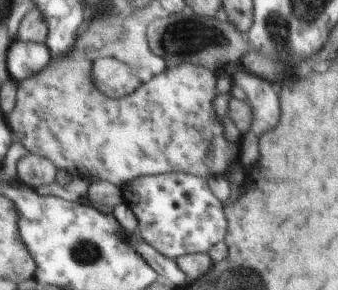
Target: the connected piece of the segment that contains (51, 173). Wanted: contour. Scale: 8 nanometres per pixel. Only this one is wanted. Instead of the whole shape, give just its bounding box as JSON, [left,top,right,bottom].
[18,153,59,191]

